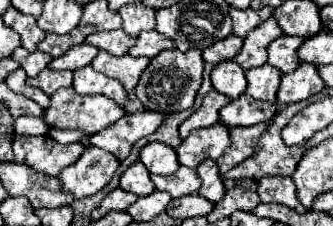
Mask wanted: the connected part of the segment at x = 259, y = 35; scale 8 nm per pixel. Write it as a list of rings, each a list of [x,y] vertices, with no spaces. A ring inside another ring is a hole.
[[[270,17],[266,19],[260,27],[252,29],[246,39],[244,39],[244,45],[240,49],[240,53],[234,57],[234,61],[246,71],[246,69],[252,69],[252,67],[260,67],[266,63],[268,55],[266,55],[266,49],[268,45],[278,39],[282,35],[282,29],[278,27],[276,19]]]

